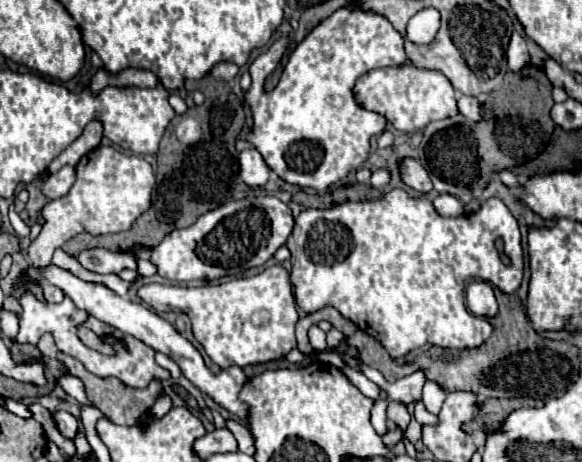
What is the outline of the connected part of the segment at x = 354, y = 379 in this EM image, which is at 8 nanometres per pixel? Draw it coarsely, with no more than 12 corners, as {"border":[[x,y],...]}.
{"border":[[352,367],[342,371],[368,399],[386,399],[386,391]]}

